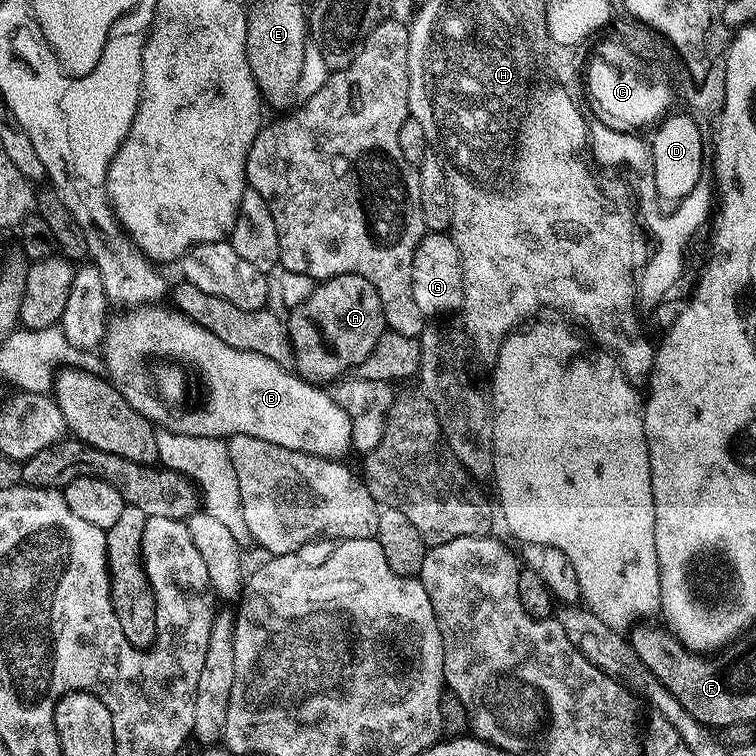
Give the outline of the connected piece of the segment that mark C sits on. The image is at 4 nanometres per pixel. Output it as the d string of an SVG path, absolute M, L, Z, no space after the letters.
M600 44L591 49L587 59L590 112L614 131L639 133L647 124L655 125L669 115L670 98L674 94L673 81L667 80L658 69L646 64L620 44Z

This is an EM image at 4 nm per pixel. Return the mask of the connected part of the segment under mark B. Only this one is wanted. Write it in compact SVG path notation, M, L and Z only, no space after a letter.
M136 306L125 311L128 312L125 316L107 325L102 336L103 371L107 379L120 391L122 398L157 429L194 438L262 438L274 442L274 446L286 446L286 450L325 458L340 458L344 451L349 451L352 423L335 399L324 393L327 391L323 387L311 384L295 371L262 354L228 346L222 338L210 334L210 330L198 326L198 322L175 307L158 307Z

